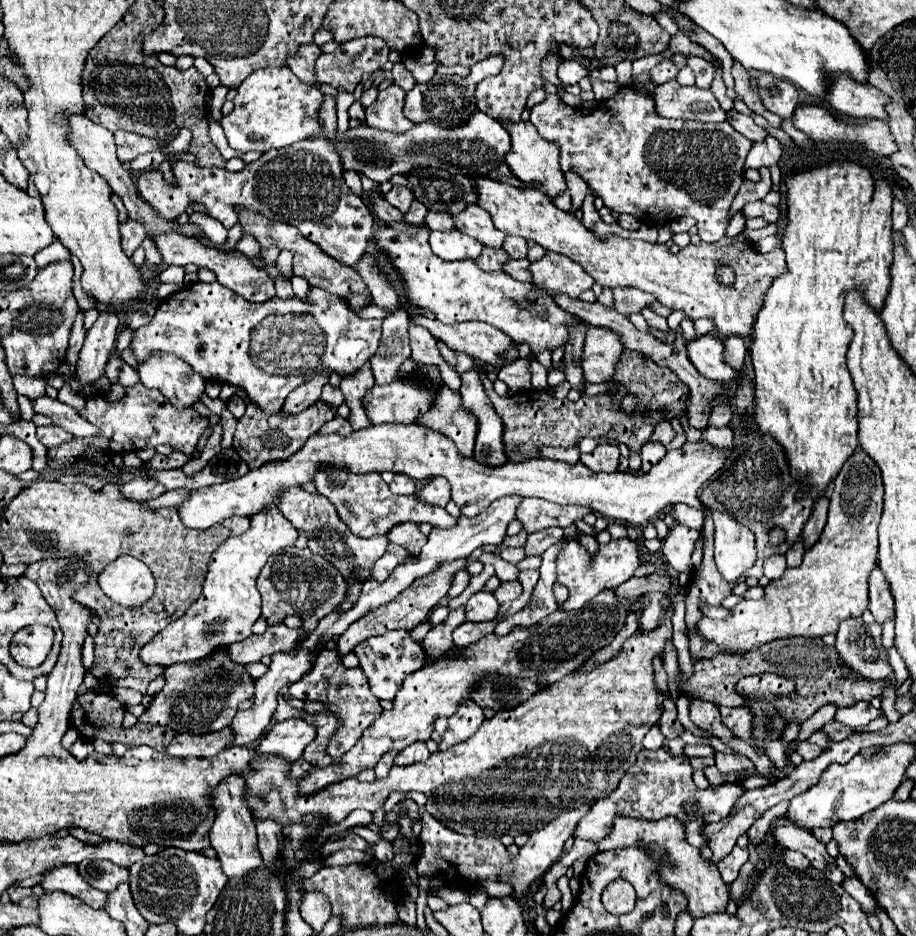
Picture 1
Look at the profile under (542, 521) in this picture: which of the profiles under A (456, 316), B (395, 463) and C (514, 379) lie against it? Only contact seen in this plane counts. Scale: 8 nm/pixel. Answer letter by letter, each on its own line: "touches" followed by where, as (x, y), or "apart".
A: apart
B: touches (558, 503)
C: apart

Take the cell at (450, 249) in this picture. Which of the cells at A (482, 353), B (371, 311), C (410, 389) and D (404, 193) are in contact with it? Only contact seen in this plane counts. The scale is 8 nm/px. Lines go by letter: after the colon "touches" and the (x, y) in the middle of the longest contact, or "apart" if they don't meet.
A: apart
B: apart
C: apart
D: apart

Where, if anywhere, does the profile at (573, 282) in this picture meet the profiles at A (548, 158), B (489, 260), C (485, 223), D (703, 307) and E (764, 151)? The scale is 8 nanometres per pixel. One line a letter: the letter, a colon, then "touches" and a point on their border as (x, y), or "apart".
A: apart
B: apart
C: apart
D: touches (574, 262)
E: apart

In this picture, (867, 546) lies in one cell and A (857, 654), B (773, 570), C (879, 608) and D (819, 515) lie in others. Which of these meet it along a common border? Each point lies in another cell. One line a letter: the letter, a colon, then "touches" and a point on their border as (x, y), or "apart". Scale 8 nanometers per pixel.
A: touches (846, 619)
B: touches (779, 576)
C: touches (868, 587)
D: touches (825, 522)

